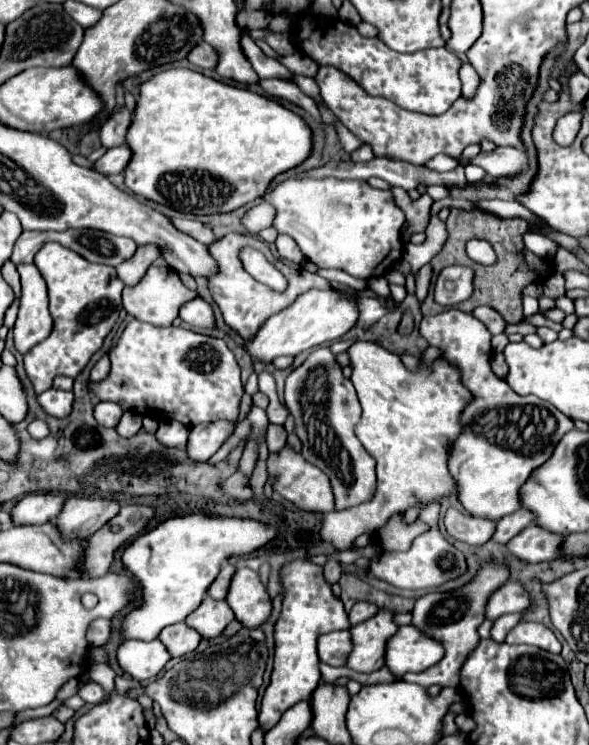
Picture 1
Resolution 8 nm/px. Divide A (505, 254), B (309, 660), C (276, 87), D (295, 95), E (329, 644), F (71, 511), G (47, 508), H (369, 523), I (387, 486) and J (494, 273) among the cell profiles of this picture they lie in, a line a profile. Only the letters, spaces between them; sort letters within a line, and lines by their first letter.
A J
B
C D
E
F
G
H I

